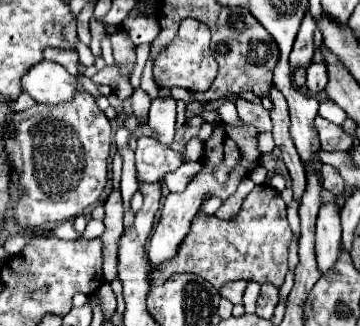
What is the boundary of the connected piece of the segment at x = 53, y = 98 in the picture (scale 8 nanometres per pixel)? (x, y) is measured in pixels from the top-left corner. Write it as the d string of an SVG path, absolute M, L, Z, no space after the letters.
M43 59L43 63L33 65L21 79L23 91L29 93L37 103L57 105L71 101L79 85L75 75L69 75L61 65Z

